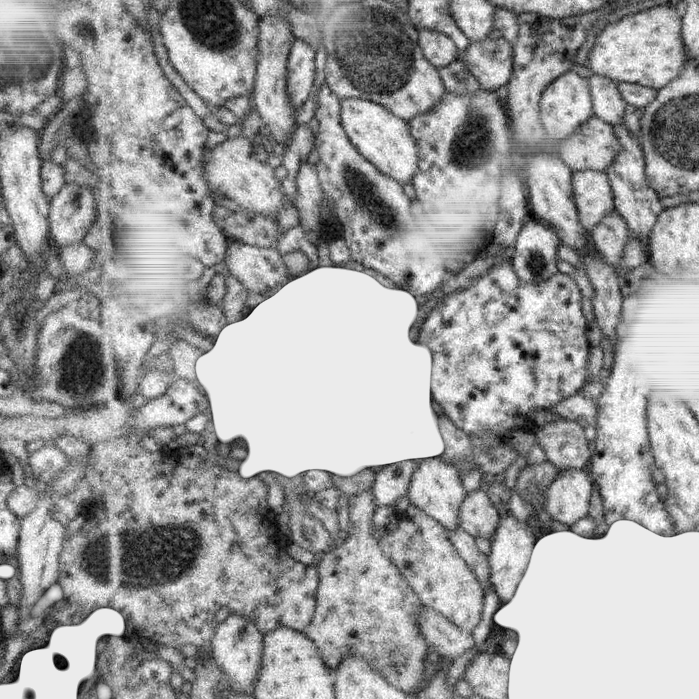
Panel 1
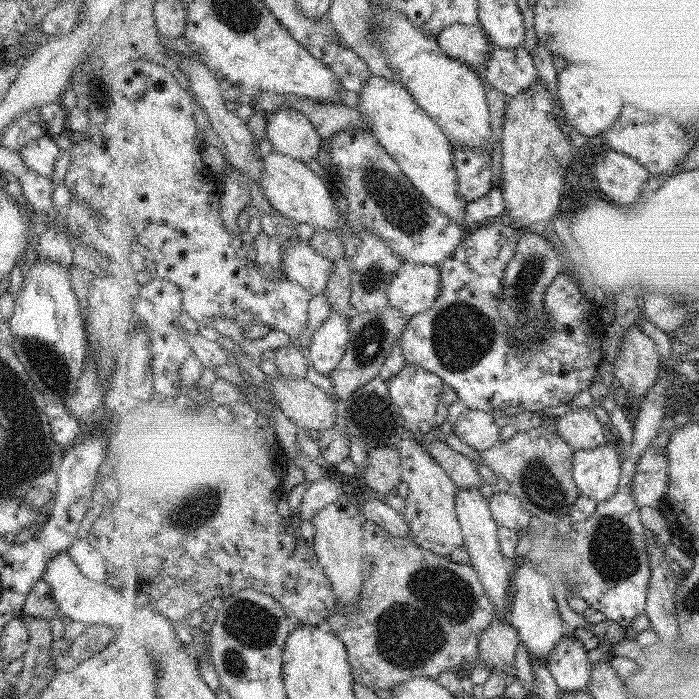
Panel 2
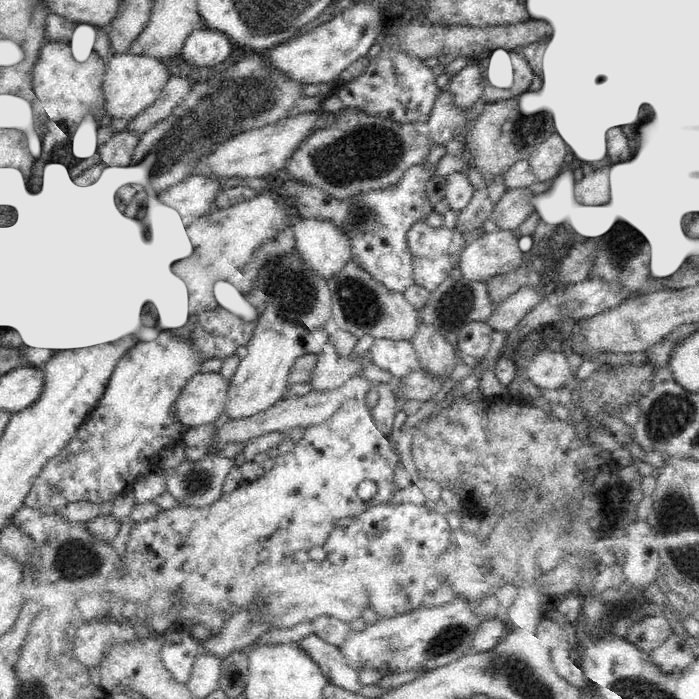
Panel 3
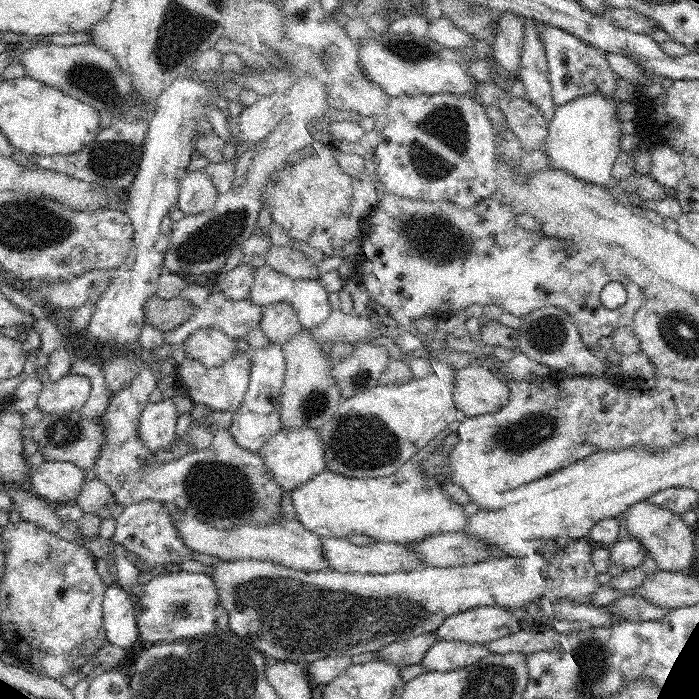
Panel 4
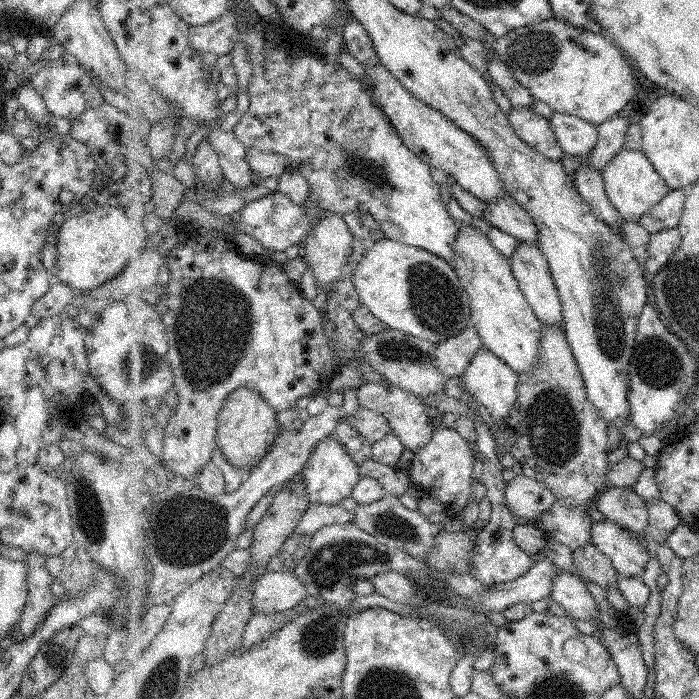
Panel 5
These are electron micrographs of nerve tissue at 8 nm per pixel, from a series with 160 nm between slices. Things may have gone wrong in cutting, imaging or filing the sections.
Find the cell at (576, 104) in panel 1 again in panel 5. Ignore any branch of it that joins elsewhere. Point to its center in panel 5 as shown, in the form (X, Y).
(632, 182)

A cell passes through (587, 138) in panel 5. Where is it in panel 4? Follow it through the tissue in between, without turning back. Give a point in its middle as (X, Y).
(442, 657)

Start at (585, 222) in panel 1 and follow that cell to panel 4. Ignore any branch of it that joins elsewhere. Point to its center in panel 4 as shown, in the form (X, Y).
(287, 681)

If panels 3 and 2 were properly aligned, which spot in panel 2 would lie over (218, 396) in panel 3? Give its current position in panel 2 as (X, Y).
(301, 167)

